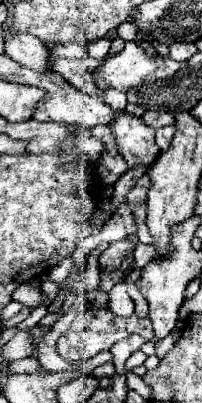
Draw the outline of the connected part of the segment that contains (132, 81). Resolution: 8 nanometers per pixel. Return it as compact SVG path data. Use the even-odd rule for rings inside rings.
M126 42L122 52L106 58L96 74L96 82L102 92L106 92L110 86L126 92L128 88L142 86L144 82L170 78L184 66L186 62L176 62L162 56L150 58L138 42Z

